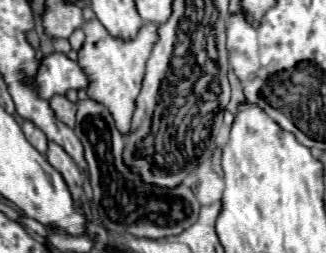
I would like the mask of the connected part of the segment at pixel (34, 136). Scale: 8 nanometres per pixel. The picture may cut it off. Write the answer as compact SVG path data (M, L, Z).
M25 121L21 129L23 129L27 141L29 141L39 153L45 153L45 151L47 151L47 137L45 137L45 133L43 133L39 127L35 127L31 121Z

